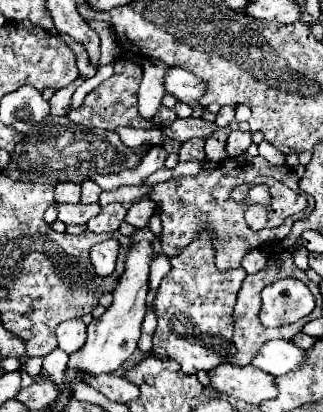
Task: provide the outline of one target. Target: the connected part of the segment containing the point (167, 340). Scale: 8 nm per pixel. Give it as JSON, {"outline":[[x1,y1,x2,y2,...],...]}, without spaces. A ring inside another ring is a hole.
{"outline":[[206,226,201,229,199,236,195,238,188,246,186,250,172,258,172,270,168,272,166,278,162,278,162,284,156,292,156,298,154,298,154,312,158,316,158,326,156,326,156,332,154,332,154,356,158,356,160,360,174,360,180,364,182,372,184,374,198,374,200,370,212,370,224,362,230,362,234,358,234,342,232,342,232,312,234,312,234,304,236,304,236,296,238,296,238,290,242,286,242,280,246,276,246,270,244,268,238,268,238,270,228,270,228,272,220,272,214,264,214,256,216,256,216,250,214,250,214,234,212,232,207,233,204,231,210,231,210,228],[203,234,208,234,208,241,201,239]]}

